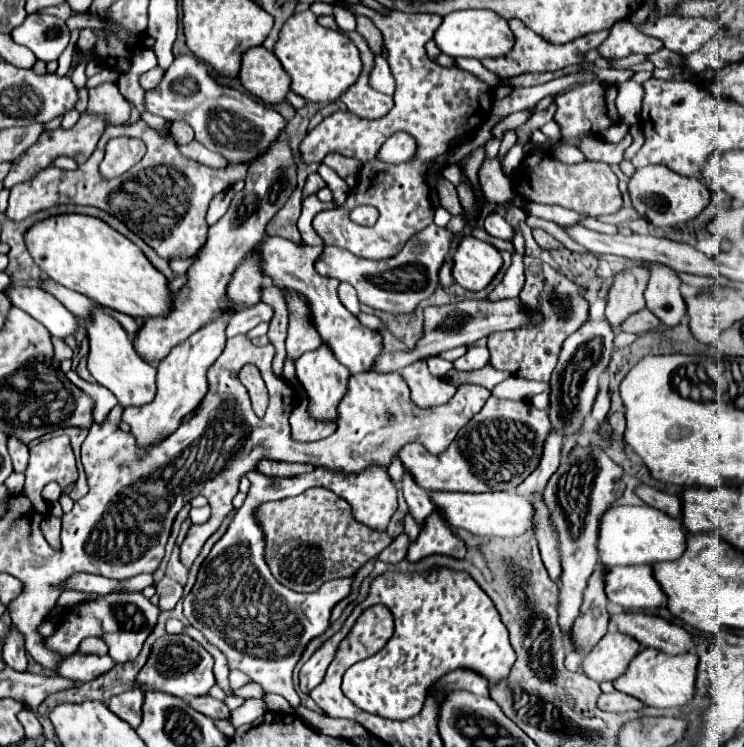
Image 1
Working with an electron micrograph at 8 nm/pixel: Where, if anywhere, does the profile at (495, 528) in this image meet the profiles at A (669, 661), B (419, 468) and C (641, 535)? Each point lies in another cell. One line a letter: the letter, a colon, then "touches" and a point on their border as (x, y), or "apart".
A: apart
B: touches (472, 492)
C: apart

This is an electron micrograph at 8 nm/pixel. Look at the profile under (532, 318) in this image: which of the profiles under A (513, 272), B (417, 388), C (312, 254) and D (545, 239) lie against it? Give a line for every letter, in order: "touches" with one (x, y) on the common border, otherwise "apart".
A: touches (502, 298)
B: touches (411, 364)
C: touches (374, 361)
D: apart

